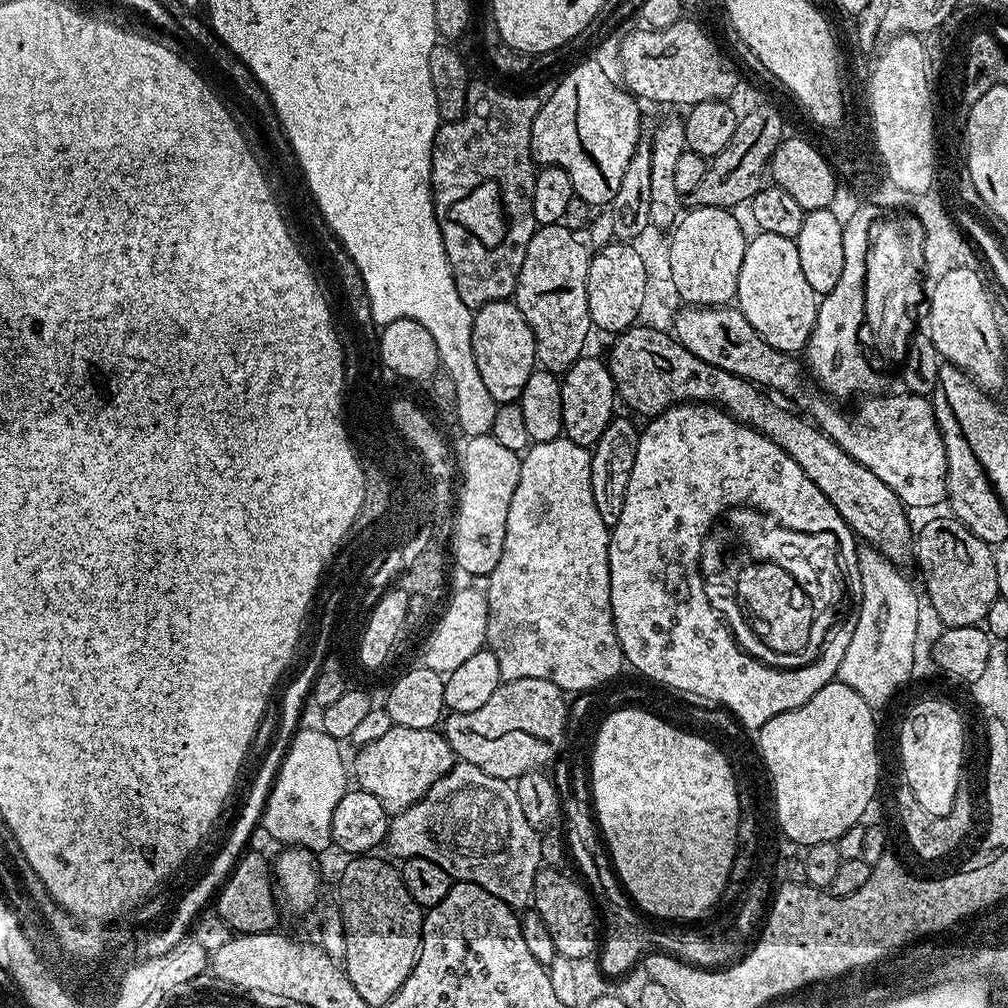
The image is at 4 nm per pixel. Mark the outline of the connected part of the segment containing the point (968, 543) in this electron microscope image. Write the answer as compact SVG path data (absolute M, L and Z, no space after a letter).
M955 515L936 516L919 525L914 536L914 561L924 575L928 600L944 628L980 626L984 624L990 606L1000 599L996 553L968 529Z

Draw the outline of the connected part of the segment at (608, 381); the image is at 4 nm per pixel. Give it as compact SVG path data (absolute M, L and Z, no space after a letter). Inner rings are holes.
M585 354L579 360L574 361L568 371L563 373L560 381L562 390L562 422L564 423L563 435L570 442L578 446L591 449L602 438L614 417L612 407L618 404L616 384L607 363L591 354Z

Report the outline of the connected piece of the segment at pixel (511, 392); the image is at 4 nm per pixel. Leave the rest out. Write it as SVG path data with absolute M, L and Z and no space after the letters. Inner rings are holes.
M499 300L498 302L490 302L486 306L475 309L472 317L472 345L474 346L474 362L478 362L478 374L482 374L482 383L486 385L486 390L490 390L490 398L494 398L497 404L515 404L519 401L522 390L526 386L526 378L530 378L530 374L537 367L536 343L534 342L534 334L530 330L530 326L526 322L526 318L522 314L522 310L518 310L518 306L511 300Z

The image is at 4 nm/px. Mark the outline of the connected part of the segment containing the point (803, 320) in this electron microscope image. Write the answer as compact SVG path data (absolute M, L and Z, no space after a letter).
M757 231L755 235L748 240L738 272L735 307L739 308L746 322L758 330L760 337L774 346L774 350L789 354L803 353L814 330L818 293L810 282L806 282L795 240L762 231Z

